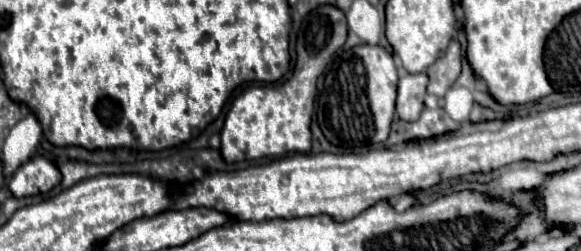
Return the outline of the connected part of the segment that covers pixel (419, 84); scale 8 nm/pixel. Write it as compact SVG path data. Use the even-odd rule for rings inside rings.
M404 73L398 83L396 113L404 121L416 121L424 109L428 75L426 73Z

